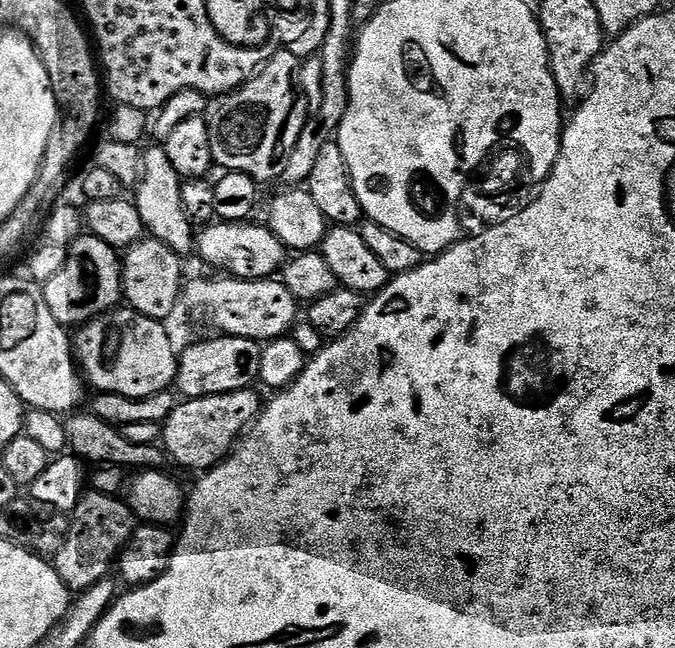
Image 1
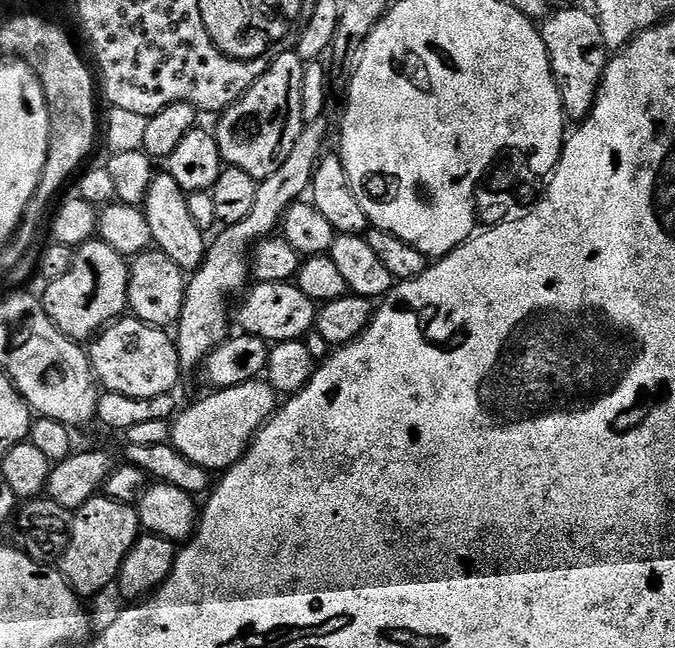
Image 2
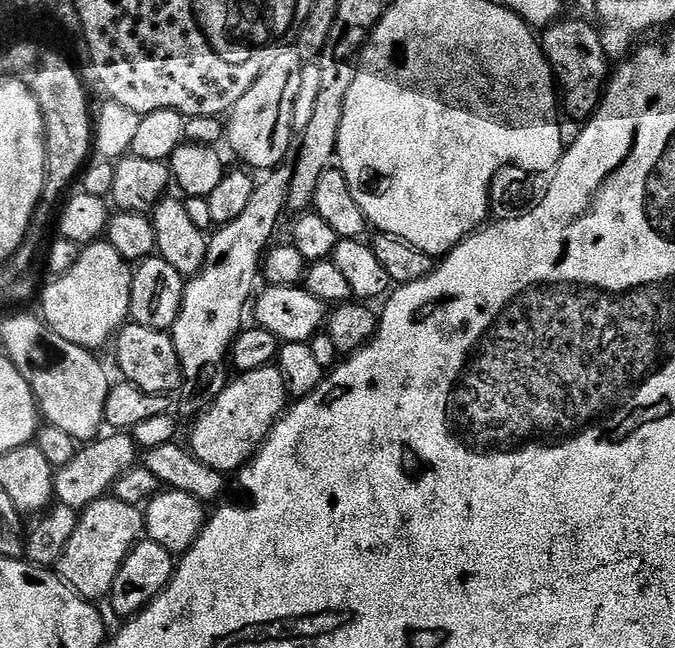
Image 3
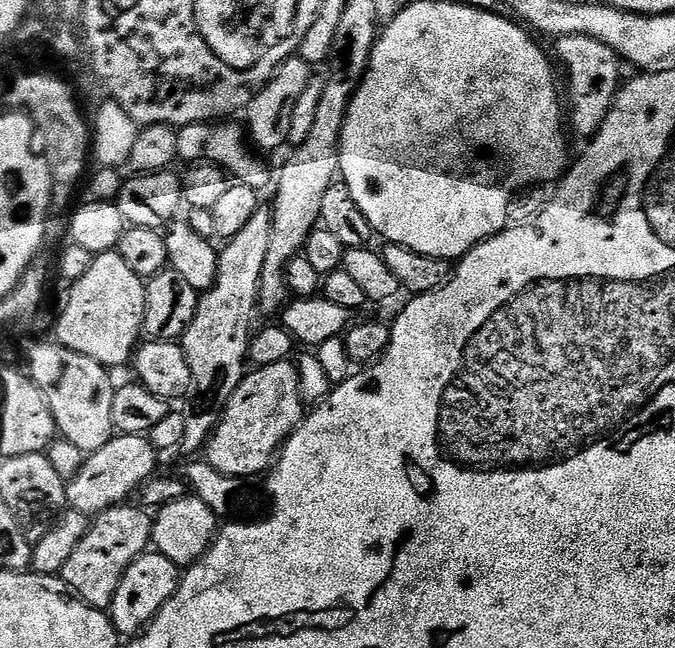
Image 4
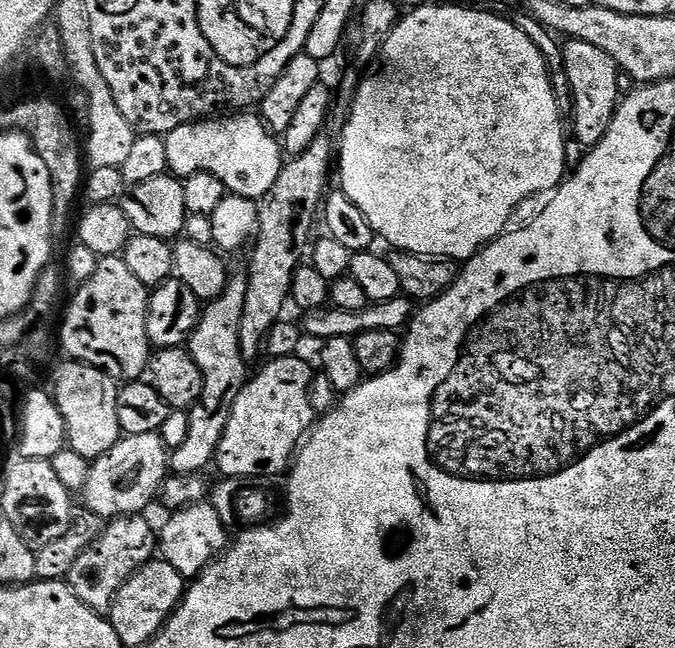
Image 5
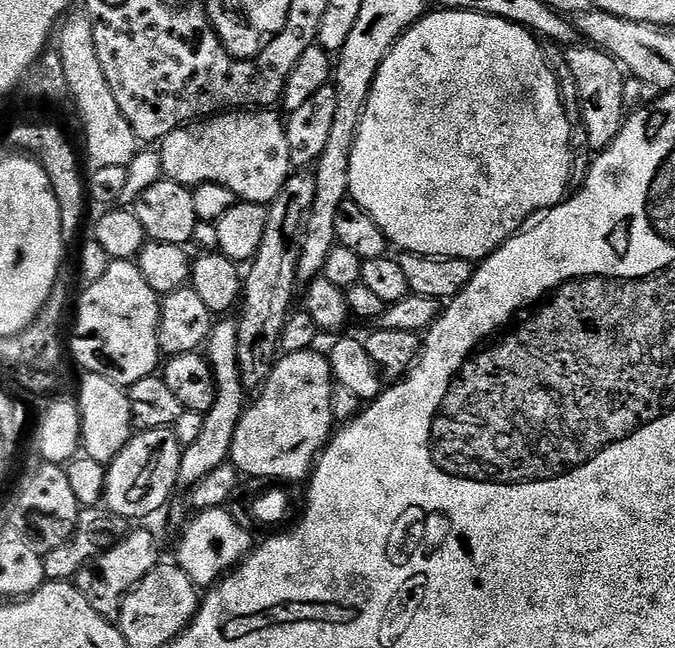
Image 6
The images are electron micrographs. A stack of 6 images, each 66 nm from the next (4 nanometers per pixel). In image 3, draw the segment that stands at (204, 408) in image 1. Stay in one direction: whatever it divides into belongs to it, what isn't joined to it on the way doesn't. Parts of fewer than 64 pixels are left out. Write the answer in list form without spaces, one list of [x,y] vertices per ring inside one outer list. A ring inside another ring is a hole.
[[[269,366],[241,372],[225,386],[222,394],[207,410],[199,413],[200,421],[192,428],[192,453],[218,472],[239,473],[259,452],[273,426],[289,407],[288,387],[279,367]]]

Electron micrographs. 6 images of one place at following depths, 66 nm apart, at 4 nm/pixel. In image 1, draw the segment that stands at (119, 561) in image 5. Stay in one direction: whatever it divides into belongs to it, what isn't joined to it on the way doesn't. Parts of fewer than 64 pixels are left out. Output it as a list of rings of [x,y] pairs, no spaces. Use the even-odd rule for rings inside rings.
[[[89,491],[81,495],[76,509],[68,521],[68,537],[54,557],[54,567],[68,587],[69,593],[79,594],[105,579],[113,571],[118,557],[132,537],[133,528],[138,521],[132,515],[132,509],[123,499],[107,496],[101,492]]]

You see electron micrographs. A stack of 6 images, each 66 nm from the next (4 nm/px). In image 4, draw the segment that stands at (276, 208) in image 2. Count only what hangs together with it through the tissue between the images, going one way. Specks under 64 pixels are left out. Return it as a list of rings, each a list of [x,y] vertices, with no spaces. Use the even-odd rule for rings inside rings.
[[[262,206],[258,210],[254,210],[254,215],[251,216],[250,222],[246,222],[246,226],[242,226],[242,230],[238,230],[238,234],[234,234],[226,241],[218,252],[218,274],[216,280],[212,283],[212,287],[207,292],[203,293],[196,301],[196,313],[194,318],[190,322],[190,326],[183,334],[182,347],[186,354],[186,362],[190,362],[190,372],[192,374],[192,387],[196,393],[191,397],[192,405],[189,406],[188,410],[183,413],[185,418],[185,438],[182,443],[183,450],[188,451],[188,454],[196,454],[196,452],[207,445],[208,439],[212,437],[212,431],[216,429],[220,424],[220,417],[223,416],[226,406],[230,402],[230,398],[234,394],[234,390],[238,390],[238,386],[243,382],[246,375],[246,367],[244,368],[244,360],[246,364],[246,357],[250,352],[250,337],[253,335],[254,327],[252,328],[252,315],[257,315],[258,312],[258,290],[260,289],[260,279],[262,278],[262,262],[266,260],[266,249],[270,246],[270,226],[272,225],[272,209],[268,206]]]

